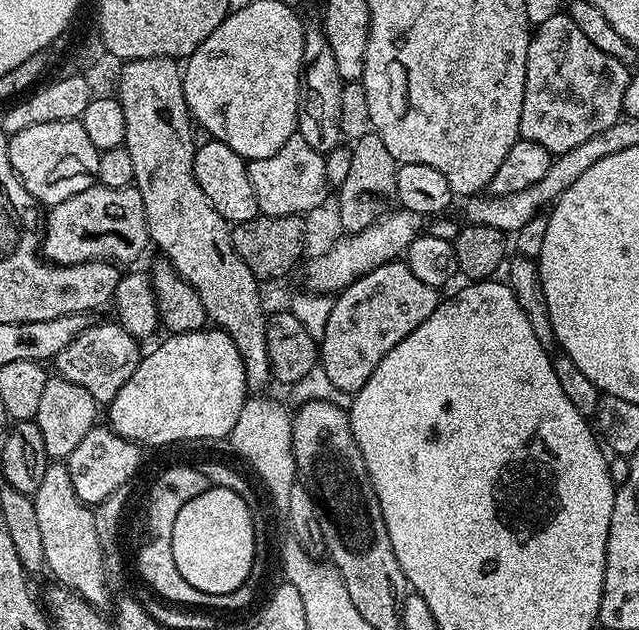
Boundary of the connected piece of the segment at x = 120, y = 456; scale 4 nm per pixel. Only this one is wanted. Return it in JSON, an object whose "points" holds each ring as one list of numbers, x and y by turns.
{"points":[[95,424,89,429,87,436,79,440,75,452,71,452,67,459,71,484,75,484,75,496,79,496,79,500,88,507,97,507,117,488,123,488,133,482,132,478,141,466,141,453,143,450,138,443,119,436,108,425]]}

